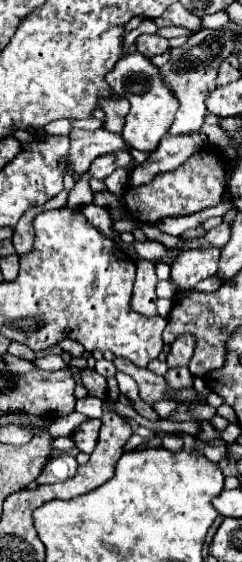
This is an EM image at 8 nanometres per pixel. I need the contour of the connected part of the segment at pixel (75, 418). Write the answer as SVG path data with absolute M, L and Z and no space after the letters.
M72 411L68 417L56 417L52 423L50 423L50 427L48 427L48 431L50 431L50 435L52 437L64 437L64 435L70 435L80 423L84 423L88 417L86 415L82 415L82 413L78 413L78 411Z

